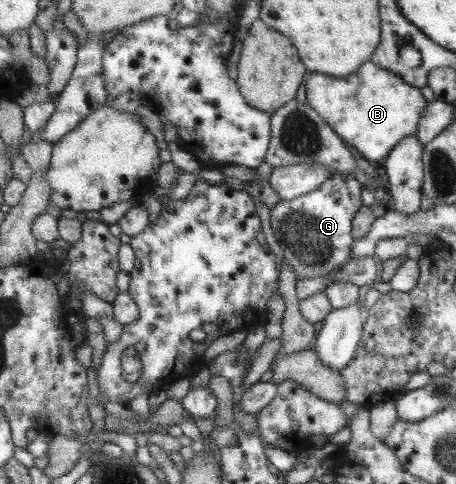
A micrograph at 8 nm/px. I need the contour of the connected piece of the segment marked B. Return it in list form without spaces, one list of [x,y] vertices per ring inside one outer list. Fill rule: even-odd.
[[[373,62],[360,66],[357,74],[348,77],[333,77],[320,73],[310,72],[305,78],[306,101],[329,123],[342,140],[353,149],[357,155],[377,165],[386,160],[394,147],[402,143],[410,135],[417,134],[419,123],[426,110],[426,101],[422,99],[419,87],[412,87],[405,83],[400,76]]]

